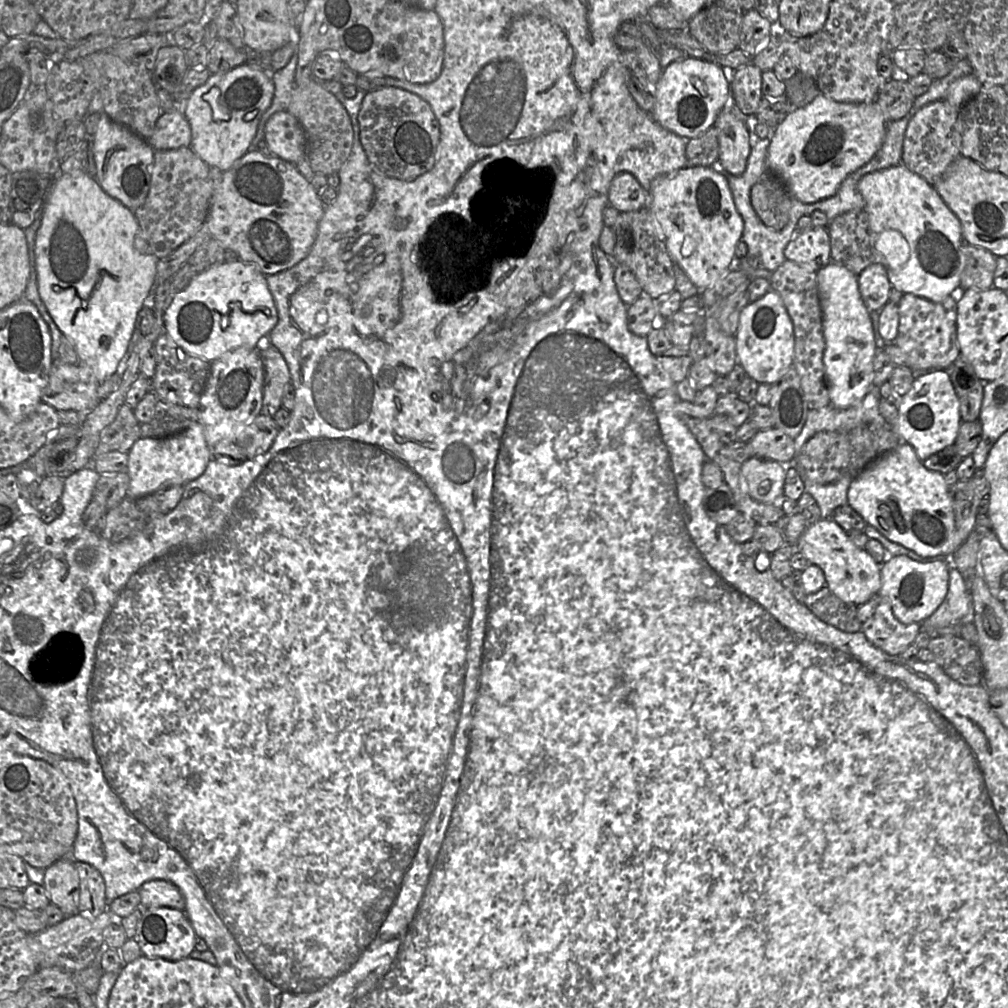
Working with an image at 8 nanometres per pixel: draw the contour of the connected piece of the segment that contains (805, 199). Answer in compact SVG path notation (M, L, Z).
M820 93L806 106L794 108L778 126L771 130L767 167L783 182L792 197L803 203L818 202L835 195L849 174L873 158L885 139L886 128L887 120L877 101L837 102Z

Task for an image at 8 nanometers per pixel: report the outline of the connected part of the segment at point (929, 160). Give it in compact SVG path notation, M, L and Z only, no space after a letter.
M941 99L921 107L908 122L901 163L931 185L934 185L948 166L960 156L959 111L960 109L952 106L945 99Z

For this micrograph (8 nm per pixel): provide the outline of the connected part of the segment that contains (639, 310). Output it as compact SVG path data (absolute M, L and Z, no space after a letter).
M644 291L634 303L627 306L628 327L640 337L647 337L654 329L654 324L662 319L657 315L657 301Z

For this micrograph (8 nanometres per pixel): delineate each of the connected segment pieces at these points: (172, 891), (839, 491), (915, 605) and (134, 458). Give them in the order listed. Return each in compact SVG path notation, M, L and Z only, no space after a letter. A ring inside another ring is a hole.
M150 880L138 890L142 908L172 908L185 912L185 899L180 890L165 880Z
M847 472L829 484L817 484L810 480L804 481L805 491L817 502L821 518L832 518L836 508L847 503L847 492L855 474Z
M892 556L881 564L881 588L878 595L885 599L894 616L903 624L919 623L929 618L944 601L949 589L949 566L944 560L915 561L908 556Z
M200 421L166 438L140 437L128 451L127 498L138 500L161 488L174 485L185 486L204 473L211 459L212 447L206 442L204 428Z

